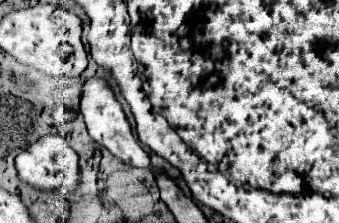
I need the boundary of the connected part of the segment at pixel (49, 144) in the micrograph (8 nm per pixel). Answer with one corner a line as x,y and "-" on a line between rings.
46,135
38,139
34,145
30,145
26,151
22,151
16,159
16,171
22,183
38,191
54,191
54,189
76,191
80,187
78,153
66,143
62,135

